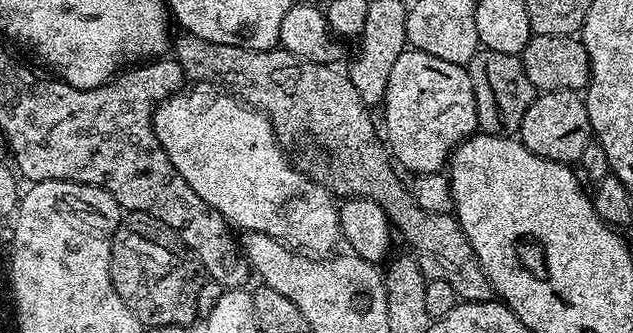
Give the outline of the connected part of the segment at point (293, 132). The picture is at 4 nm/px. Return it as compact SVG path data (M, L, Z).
M182 32L180 36L172 38L171 53L190 82L216 85L237 100L245 102L249 108L262 113L271 123L273 134L276 135L278 143L287 150L287 156L294 166L306 177L311 177L318 185L322 185L334 198L365 197L383 207L392 228L398 234L401 232L402 239L409 244L408 252L419 263L426 281L448 283L461 301L494 300L495 294L479 263L479 255L475 255L475 247L471 247L456 216L434 215L423 211L423 207L419 207L413 197L412 188L406 182L405 185L401 182L402 174L391 160L378 124L376 127L372 115L369 114L372 113L370 106L366 105L363 99L359 99L359 91L355 91L355 83L351 83L344 68L332 69L332 64L308 61L280 47L245 49L242 45L211 43L186 32Z

